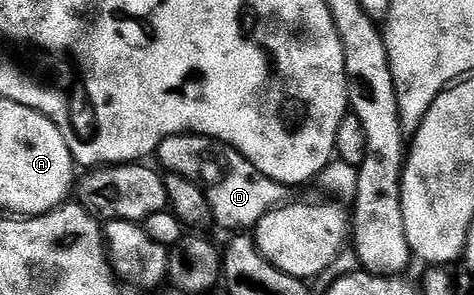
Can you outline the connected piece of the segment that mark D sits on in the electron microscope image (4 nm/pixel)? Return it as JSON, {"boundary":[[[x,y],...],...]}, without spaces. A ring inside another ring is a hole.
{"boundary":[[[169,135],[157,146],[155,159],[181,179],[194,179],[196,186],[207,197],[212,222],[221,227],[252,229],[266,213],[281,206],[287,188],[271,181],[251,161],[247,161],[233,147],[206,135]]]}

